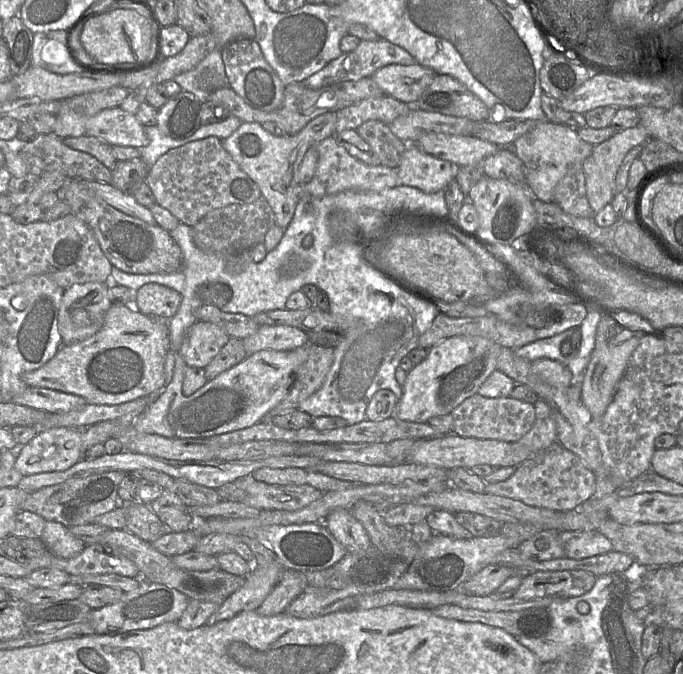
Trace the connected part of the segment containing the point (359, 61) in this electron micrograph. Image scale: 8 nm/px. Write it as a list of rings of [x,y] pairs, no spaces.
[[[386,39],[361,40],[355,50],[342,52],[339,57],[309,76],[303,83],[310,89],[320,89],[337,82],[372,76],[375,71],[390,64],[416,63],[410,53]]]

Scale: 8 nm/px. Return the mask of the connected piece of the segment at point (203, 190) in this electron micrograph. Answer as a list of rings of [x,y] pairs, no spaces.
[[[214,136],[192,141],[169,150],[149,168],[145,181],[153,193],[156,203],[167,209],[182,224],[190,227],[193,227],[212,210],[231,204],[250,204],[262,197],[258,185],[233,160],[223,147],[222,140]]]

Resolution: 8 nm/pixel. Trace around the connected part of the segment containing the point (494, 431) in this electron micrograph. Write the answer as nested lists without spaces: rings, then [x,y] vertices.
[[[474,394],[465,399],[451,412],[453,433],[460,437],[492,439],[516,442],[534,425],[536,419],[534,405],[512,397],[486,398]]]

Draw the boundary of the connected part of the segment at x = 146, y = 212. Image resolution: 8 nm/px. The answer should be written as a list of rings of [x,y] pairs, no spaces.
[[[87,180],[82,181],[84,181],[84,185],[87,186],[87,188],[95,195],[117,210],[126,215],[138,218],[147,224],[157,225],[157,222],[149,208],[139,204],[133,195],[122,192],[112,184]]]

